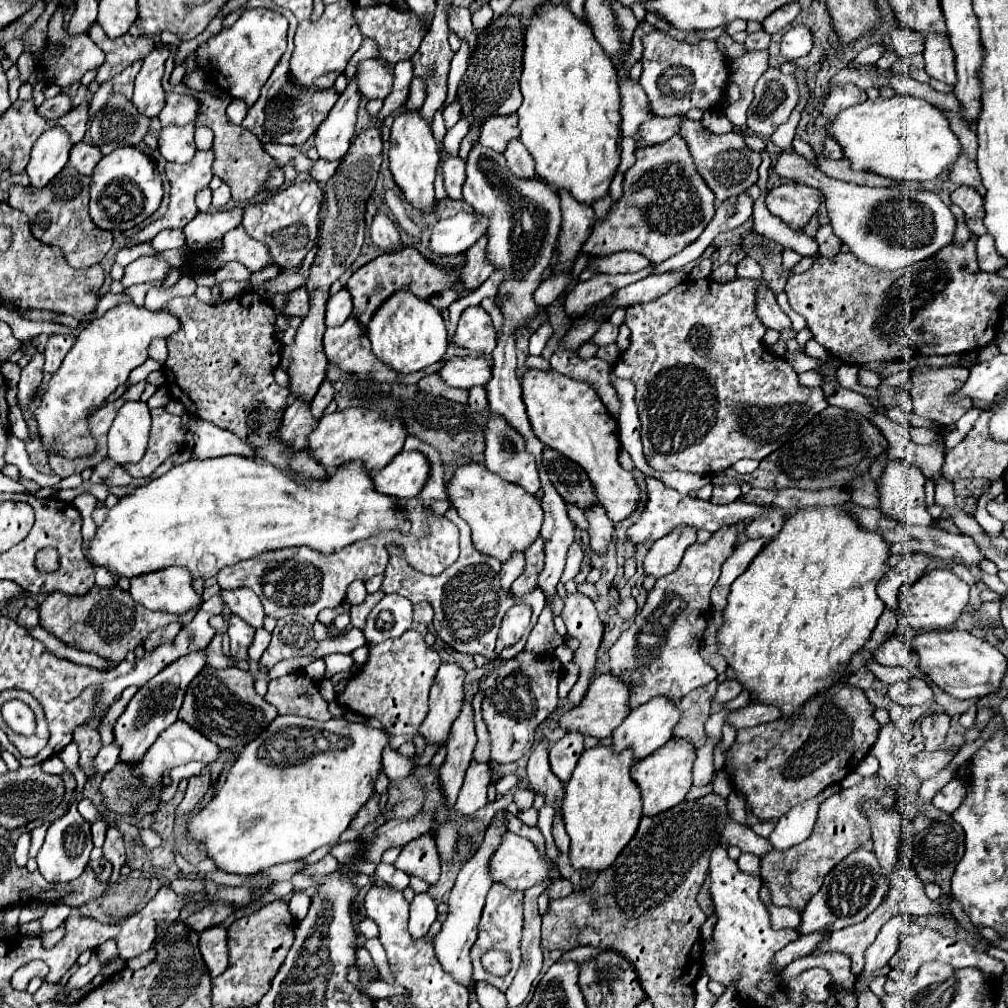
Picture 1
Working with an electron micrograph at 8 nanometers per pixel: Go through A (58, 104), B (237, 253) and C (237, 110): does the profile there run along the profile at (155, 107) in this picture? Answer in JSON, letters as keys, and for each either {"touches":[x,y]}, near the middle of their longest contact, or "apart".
{"A":"apart","B":"apart","C":"apart"}

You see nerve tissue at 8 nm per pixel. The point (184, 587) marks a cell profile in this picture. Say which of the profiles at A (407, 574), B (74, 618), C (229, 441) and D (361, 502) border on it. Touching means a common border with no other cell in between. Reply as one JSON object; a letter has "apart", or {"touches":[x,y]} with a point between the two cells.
{"A":"apart","B":{"touches":[158,610]},"C":"apart","D":{"touches":[165,568]}}

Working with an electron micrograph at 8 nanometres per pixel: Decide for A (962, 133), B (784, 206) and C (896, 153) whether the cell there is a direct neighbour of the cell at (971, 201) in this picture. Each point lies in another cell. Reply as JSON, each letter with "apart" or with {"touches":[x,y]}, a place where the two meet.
{"A":{"touches":[967,186]},"B":"apart","C":"apart"}

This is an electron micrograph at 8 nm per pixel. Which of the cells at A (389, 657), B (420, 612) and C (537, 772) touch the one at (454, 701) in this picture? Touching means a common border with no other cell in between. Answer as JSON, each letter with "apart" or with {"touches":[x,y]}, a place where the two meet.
{"A":{"touches":[428,699]},"B":"apart","C":"apart"}

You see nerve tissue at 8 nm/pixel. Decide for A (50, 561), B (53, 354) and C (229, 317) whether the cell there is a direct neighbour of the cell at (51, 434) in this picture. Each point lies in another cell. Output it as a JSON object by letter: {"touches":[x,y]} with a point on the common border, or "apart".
{"A":"apart","B":{"touches":[65,356]},"C":{"touches":[175,318]}}

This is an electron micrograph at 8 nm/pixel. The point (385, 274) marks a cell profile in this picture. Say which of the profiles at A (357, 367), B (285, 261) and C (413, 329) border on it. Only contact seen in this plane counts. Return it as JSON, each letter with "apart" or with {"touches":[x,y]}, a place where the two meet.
{"A":{"touches":[358,321]},"B":"apart","C":{"touches":[391,296]}}

